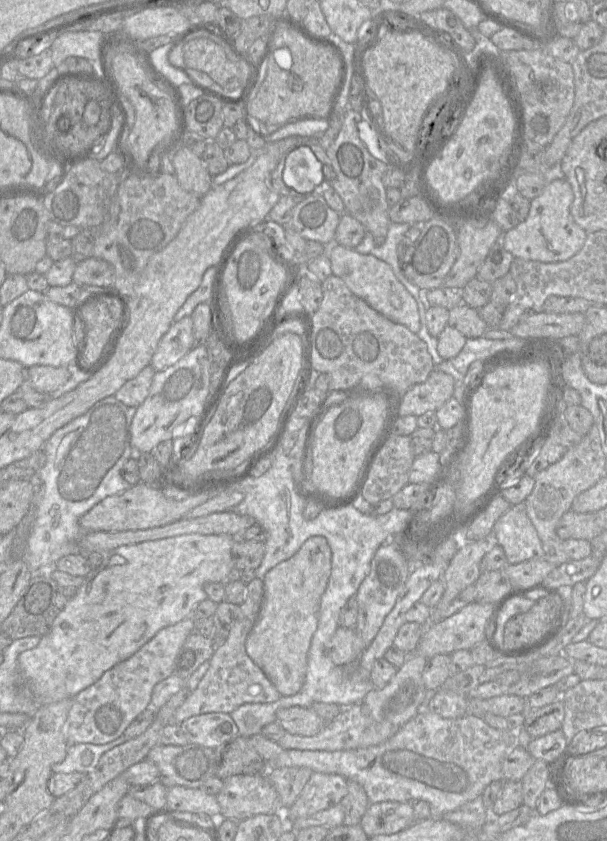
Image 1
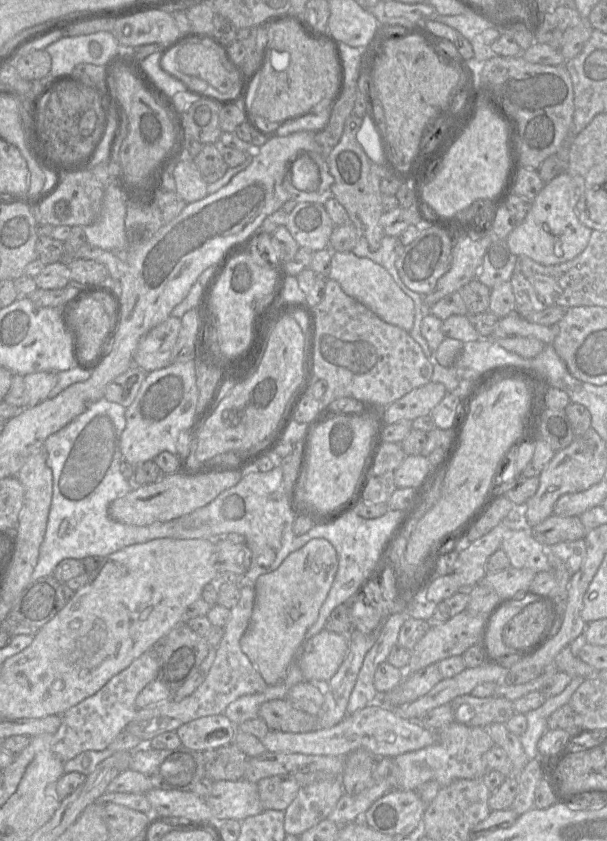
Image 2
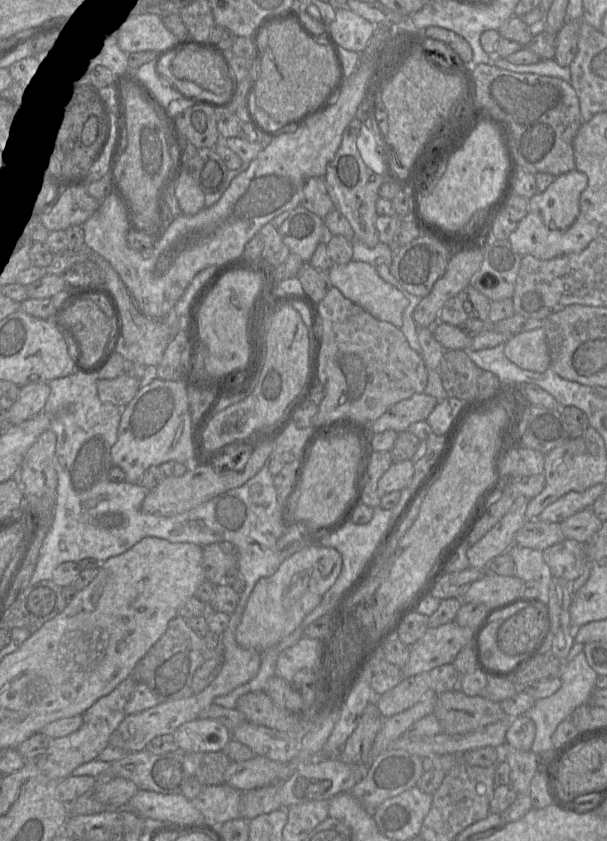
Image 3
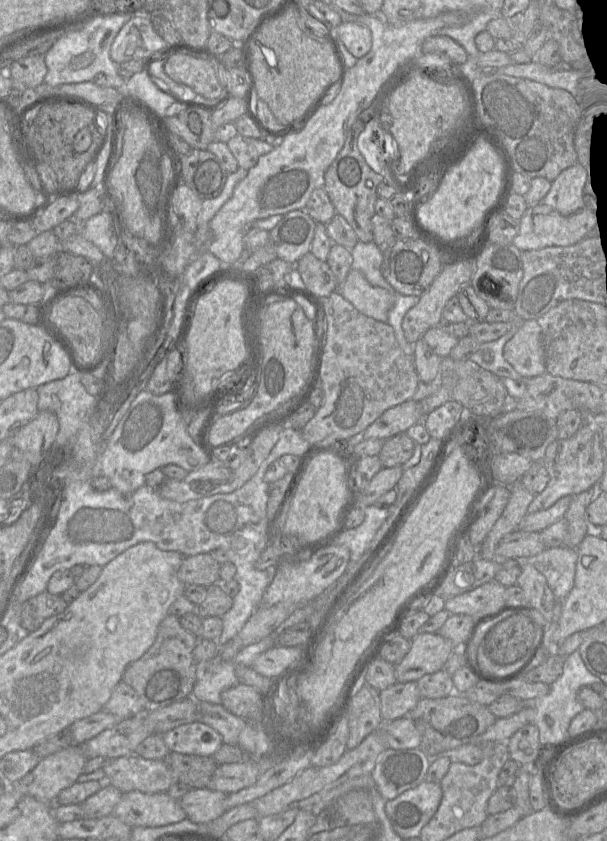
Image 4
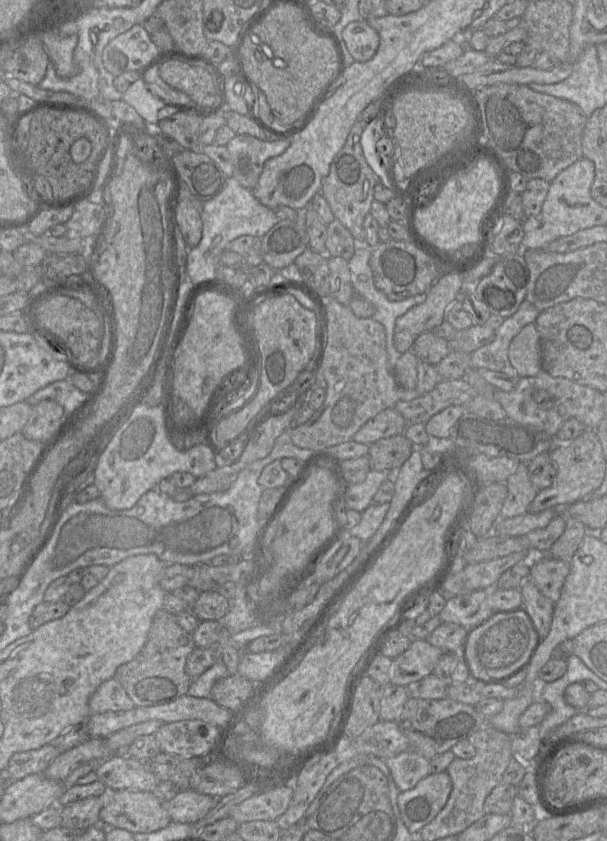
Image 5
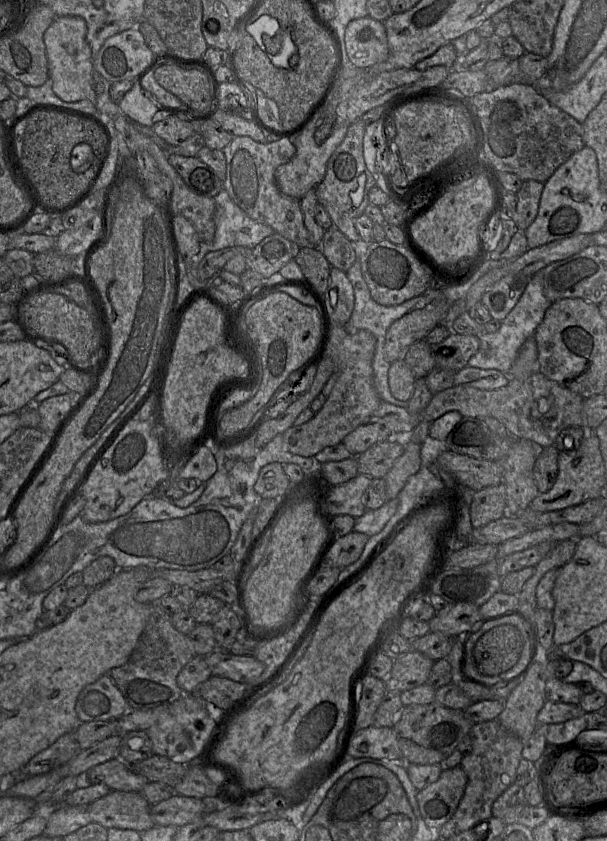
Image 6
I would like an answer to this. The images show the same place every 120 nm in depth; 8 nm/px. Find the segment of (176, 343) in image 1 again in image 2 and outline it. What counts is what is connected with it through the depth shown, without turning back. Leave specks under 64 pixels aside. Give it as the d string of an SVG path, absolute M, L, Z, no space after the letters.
M169 316L141 337L133 353L133 363L147 373L170 364L170 357L181 328L181 319Z

